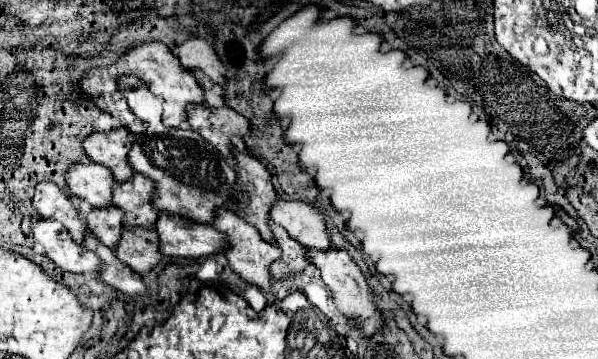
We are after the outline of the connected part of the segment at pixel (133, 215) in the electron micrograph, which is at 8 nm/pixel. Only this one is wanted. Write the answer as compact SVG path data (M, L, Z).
M135 174L133 180L125 184L117 184L113 190L113 202L125 212L125 228L155 228L159 210L153 206L153 192L153 180L143 174Z

